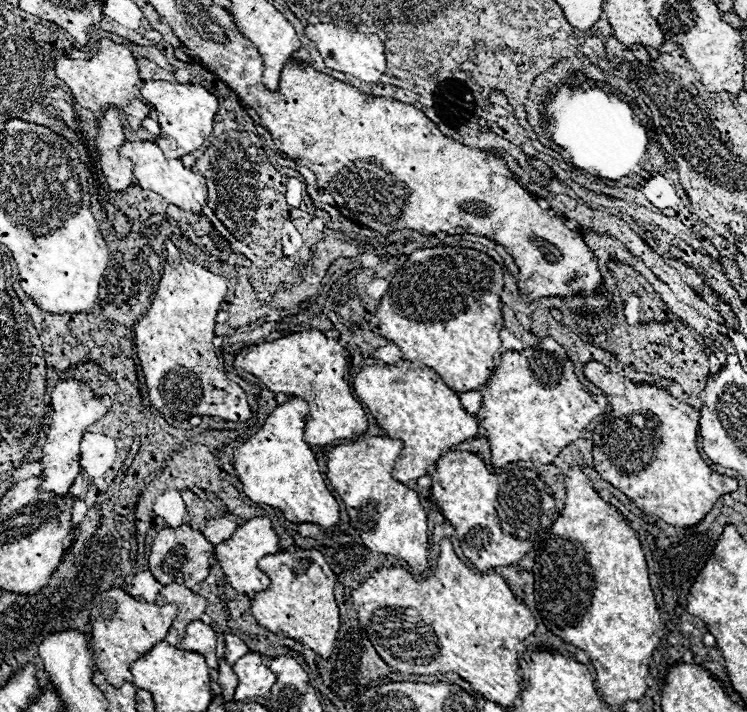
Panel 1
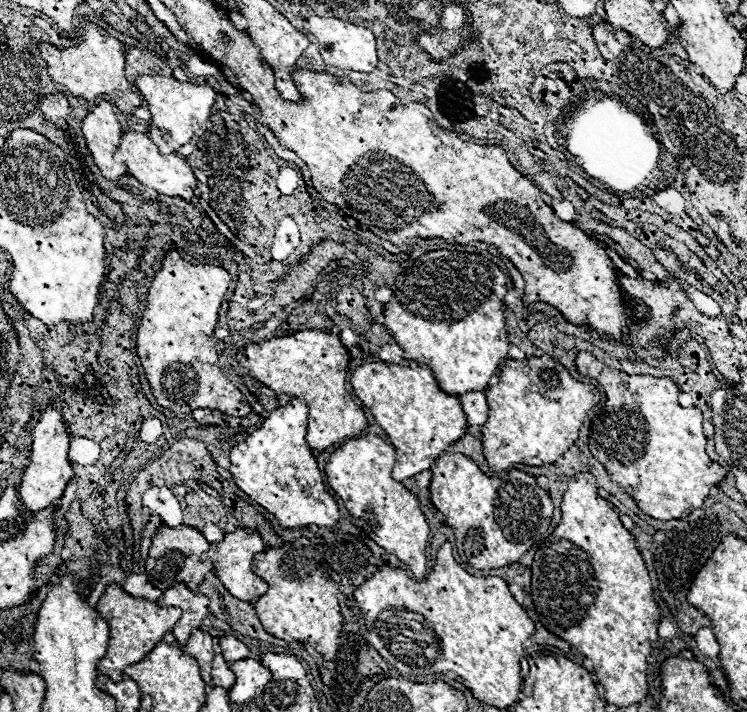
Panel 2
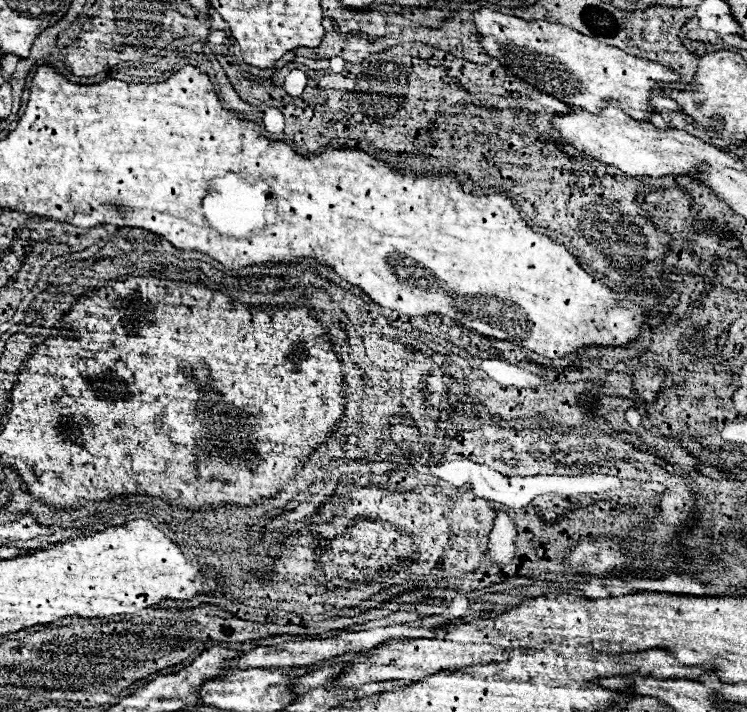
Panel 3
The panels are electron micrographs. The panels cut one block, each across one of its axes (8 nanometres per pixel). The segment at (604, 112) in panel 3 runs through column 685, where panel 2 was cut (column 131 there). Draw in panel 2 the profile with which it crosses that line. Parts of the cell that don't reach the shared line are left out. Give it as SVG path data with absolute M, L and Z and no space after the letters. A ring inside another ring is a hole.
M124 132L120 138L120 146L116 150L116 158L126 162L128 174L134 176L138 182L142 182L148 188L154 188L156 192L164 194L164 196L180 196L184 200L192 200L194 198L194 188L196 188L196 176L190 170L190 166L186 164L184 158L180 158L178 154L160 154L158 146L142 132Z

